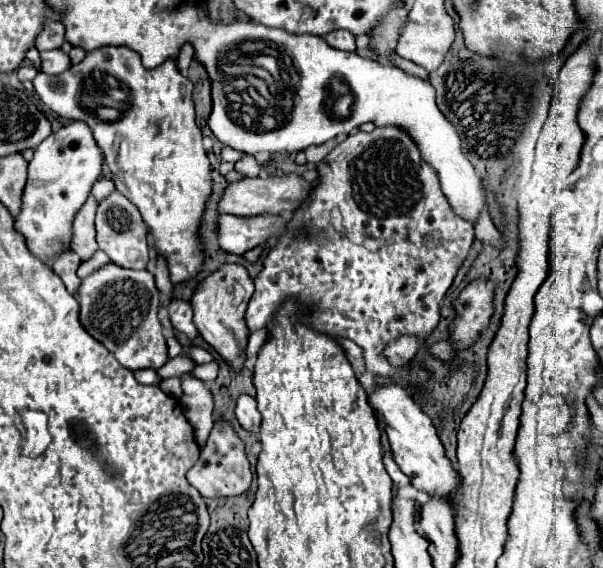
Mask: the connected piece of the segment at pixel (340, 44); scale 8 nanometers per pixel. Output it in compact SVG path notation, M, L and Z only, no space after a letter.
M334 30L334 32L326 34L324 38L326 38L326 42L328 42L330 46L334 46L334 48L338 48L338 50L350 50L350 52L356 50L356 38L354 38L354 34L348 32L348 30Z

